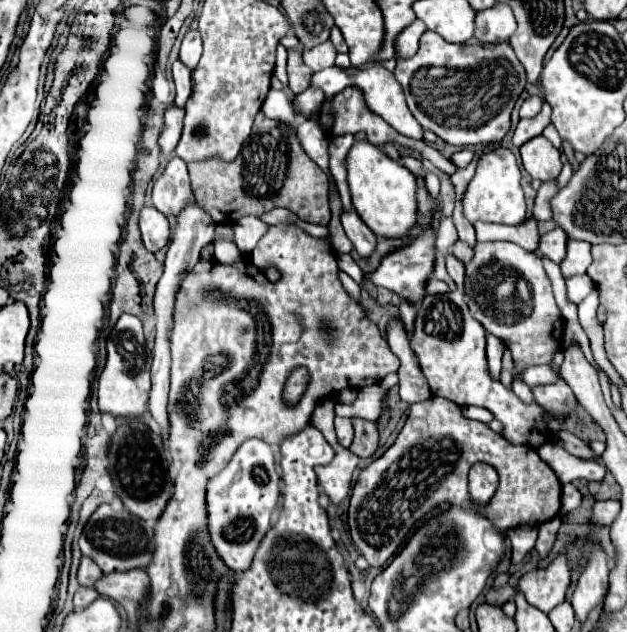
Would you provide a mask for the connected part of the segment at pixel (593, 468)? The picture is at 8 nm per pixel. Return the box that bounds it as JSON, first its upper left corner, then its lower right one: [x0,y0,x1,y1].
[538,442,606,484]

